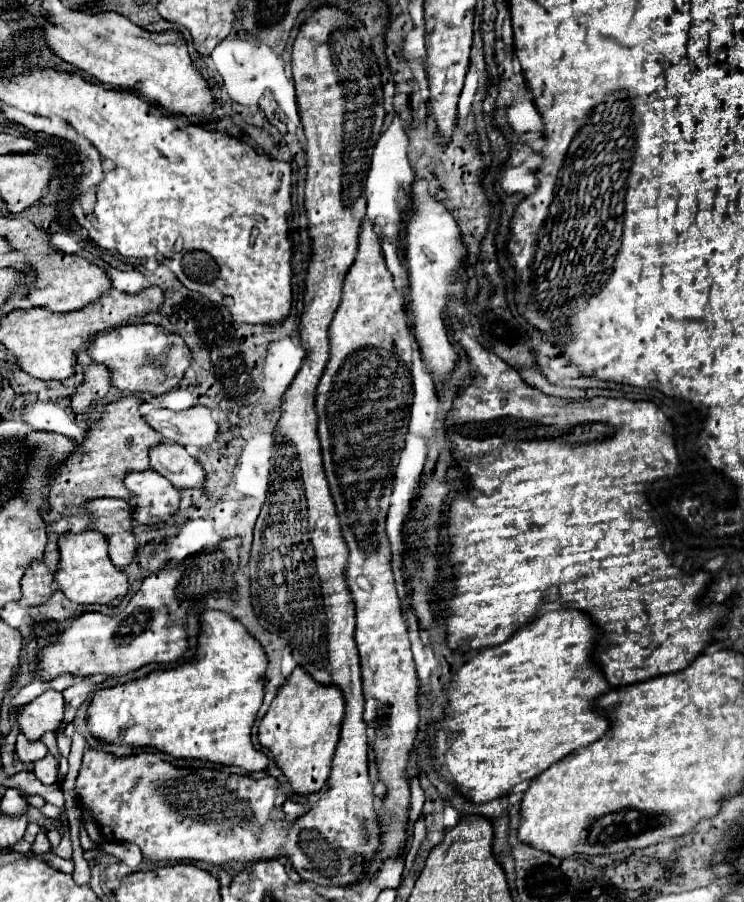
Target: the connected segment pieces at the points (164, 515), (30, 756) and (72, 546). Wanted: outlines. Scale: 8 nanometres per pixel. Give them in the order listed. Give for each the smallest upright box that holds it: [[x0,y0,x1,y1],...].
[[126,470,180,524],[16,734,48,762],[56,530,128,606]]

